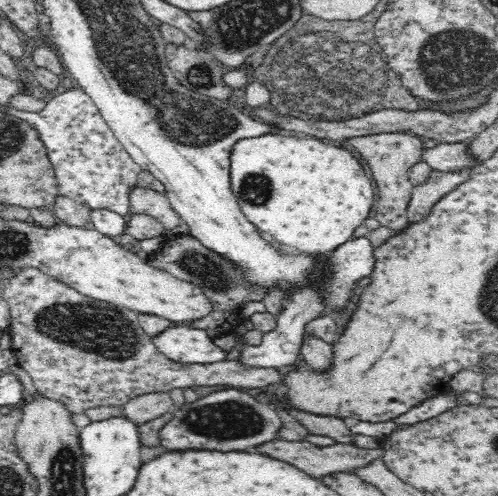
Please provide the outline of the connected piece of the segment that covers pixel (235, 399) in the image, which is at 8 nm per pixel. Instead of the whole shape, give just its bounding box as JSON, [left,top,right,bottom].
[158,390,284,450]

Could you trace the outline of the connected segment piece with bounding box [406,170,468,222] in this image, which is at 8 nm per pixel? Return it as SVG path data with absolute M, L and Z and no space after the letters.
M434 172L430 174L430 178L424 184L418 184L412 188L410 198L408 198L408 218L410 222L416 222L420 218L424 218L430 212L430 206L444 194L448 194L454 186L462 184L464 180L468 180L468 172L460 172L460 174L444 174L444 172Z

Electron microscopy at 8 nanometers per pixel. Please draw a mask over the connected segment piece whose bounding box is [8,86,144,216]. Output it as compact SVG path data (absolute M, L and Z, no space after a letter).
M80 86L50 96L46 110L40 114L16 112L14 106L8 114L20 122L26 122L26 126L38 134L44 156L56 180L58 196L72 198L88 208L110 208L122 216L128 216L126 192L136 186L138 174L144 168L110 132L100 108Z

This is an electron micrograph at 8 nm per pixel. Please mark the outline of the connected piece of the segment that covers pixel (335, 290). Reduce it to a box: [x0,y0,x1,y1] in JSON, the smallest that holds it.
[328,236,372,310]

